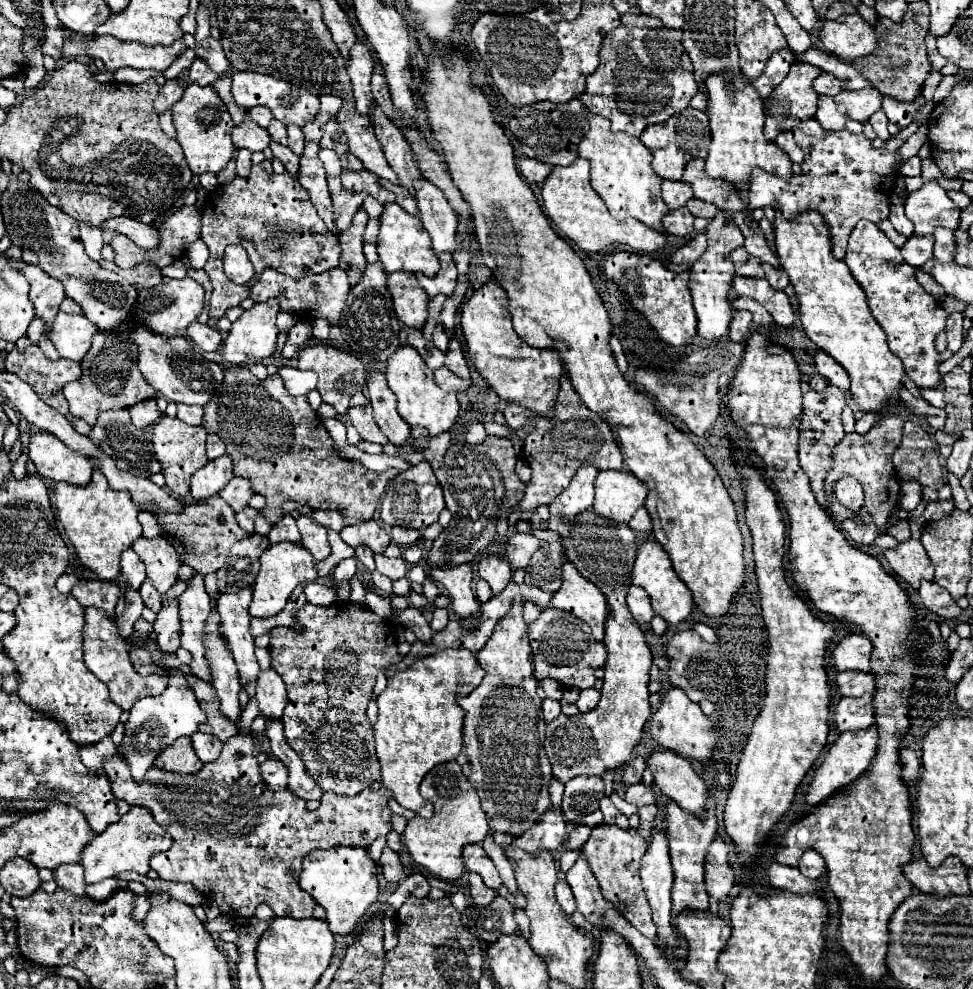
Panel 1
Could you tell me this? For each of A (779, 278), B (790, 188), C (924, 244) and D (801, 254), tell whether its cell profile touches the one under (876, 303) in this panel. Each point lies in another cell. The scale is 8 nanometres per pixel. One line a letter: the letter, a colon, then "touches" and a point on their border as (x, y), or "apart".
A: apart
B: touches (853, 229)
C: touches (905, 260)
D: touches (874, 317)

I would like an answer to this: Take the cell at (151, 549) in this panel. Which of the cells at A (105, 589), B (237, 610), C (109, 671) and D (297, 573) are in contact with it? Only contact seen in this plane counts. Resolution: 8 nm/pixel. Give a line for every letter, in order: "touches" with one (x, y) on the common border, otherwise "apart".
A: apart
B: apart
C: apart
D: apart

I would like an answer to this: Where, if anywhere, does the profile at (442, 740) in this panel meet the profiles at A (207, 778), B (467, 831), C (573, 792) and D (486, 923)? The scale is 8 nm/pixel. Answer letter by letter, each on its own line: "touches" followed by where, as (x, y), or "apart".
A: touches (386, 787)
B: touches (424, 797)
C: apart
D: apart

